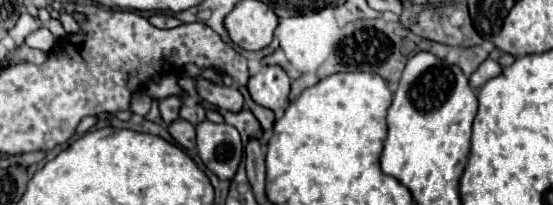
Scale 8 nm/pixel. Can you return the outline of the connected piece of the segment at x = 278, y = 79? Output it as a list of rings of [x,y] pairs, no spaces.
[[[264,66],[248,80],[250,98],[270,110],[286,108],[290,94],[290,78],[280,66]]]

